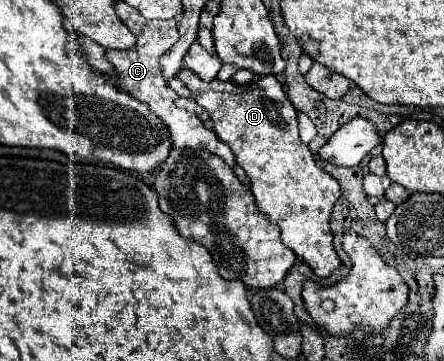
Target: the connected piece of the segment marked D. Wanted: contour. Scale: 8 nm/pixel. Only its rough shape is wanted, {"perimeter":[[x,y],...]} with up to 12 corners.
{"perimeter":[[179,70],[251,180],[257,210],[319,278],[341,266],[339,184],[299,140],[275,76]]}

